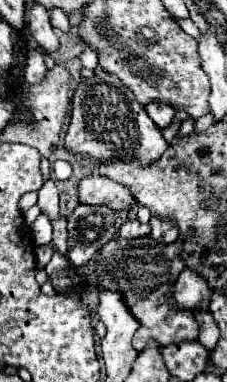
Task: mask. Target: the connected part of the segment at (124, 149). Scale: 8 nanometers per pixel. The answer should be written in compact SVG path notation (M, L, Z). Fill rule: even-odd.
M96 68L94 76L80 82L72 94L72 116L66 134L66 148L92 162L102 160L138 160L152 164L168 148L160 128L150 120L144 106L138 104L130 88L118 76Z

